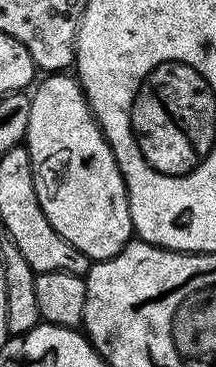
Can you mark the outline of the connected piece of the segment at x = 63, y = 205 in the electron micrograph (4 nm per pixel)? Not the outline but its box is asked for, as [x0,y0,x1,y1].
[24,72,134,262]

